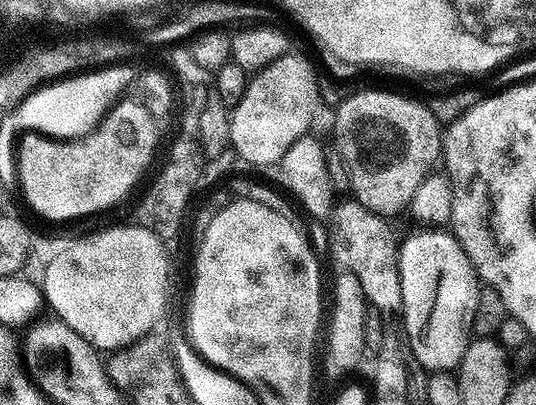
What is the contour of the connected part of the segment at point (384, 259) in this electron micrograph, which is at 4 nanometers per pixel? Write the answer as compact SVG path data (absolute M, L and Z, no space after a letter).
M355 198L347 199L344 202L337 201L329 213L328 254L336 259L342 271L358 278L369 305L382 310L386 306L395 307L401 294L397 243L391 241L392 236L383 217L362 206Z

